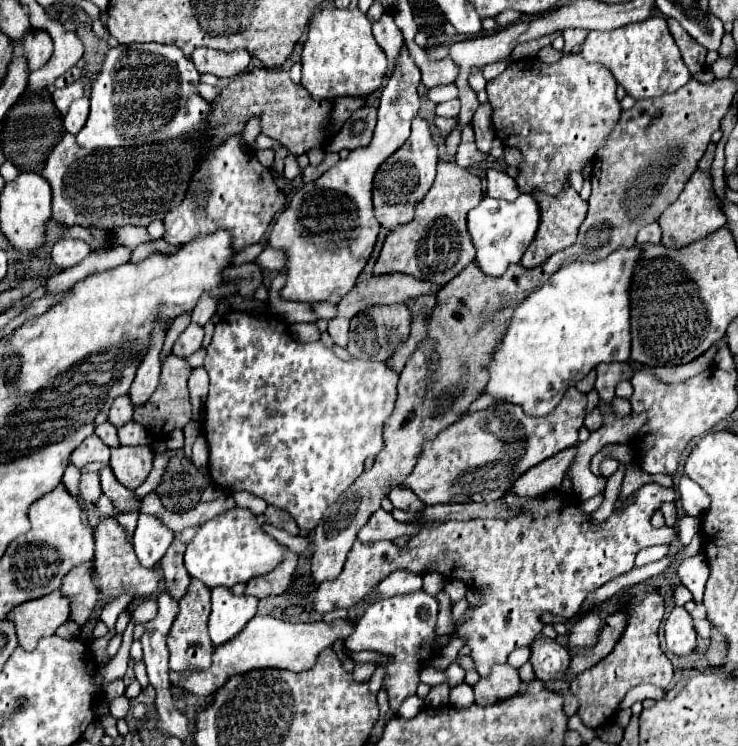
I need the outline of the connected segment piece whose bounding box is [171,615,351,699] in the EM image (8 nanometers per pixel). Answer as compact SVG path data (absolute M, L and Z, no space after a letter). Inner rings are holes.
M255 615L233 641L227 641L225 645L213 651L213 665L209 669L199 673L189 673L189 675L171 671L171 683L191 695L205 699L211 693L215 693L219 687L223 687L223 683L229 677L237 673L247 673L251 669L275 667L275 669L289 669L289 671L307 671L315 665L319 653L331 645L336 655L343 658L342 641L345 641L349 635L351 635L351 621L343 621L343 619L337 619L333 623L325 623L325 621L291 623L291 621L273 619L269 615Z

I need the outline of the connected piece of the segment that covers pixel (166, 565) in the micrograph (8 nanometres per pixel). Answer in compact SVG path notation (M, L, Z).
M187 527L181 533L175 535L173 545L169 545L167 553L161 559L161 567L165 573L165 589L175 597L181 599L187 593L187 587L191 583L191 577L183 565L183 553L187 543L193 539L199 527Z

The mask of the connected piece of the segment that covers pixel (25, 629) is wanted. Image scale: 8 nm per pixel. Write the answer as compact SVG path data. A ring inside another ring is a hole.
M53 591L45 597L25 601L25 605L17 605L7 619L15 623L19 647L33 651L41 637L55 635L57 627L69 619L69 601L65 601L61 591Z

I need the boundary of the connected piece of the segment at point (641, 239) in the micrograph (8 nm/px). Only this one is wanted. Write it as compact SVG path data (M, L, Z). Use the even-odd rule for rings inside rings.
M649 223L645 227L641 227L639 235L637 235L637 245L643 243L661 243L661 227L657 223Z

